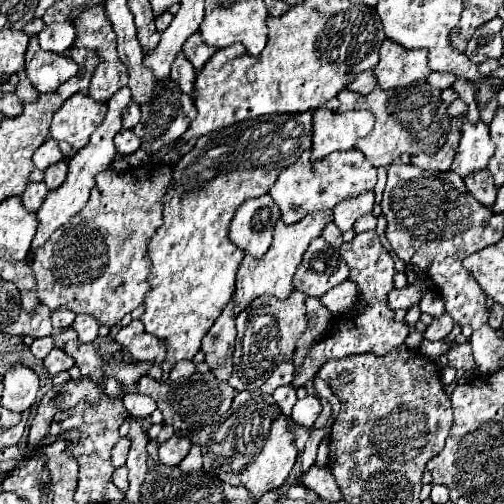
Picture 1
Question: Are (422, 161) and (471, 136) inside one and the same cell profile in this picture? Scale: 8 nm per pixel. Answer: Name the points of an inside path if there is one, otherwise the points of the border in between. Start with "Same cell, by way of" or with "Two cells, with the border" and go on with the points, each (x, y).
Two cells, with the border (450, 170), (452, 161), (454, 160), (454, 155), (456, 154), (461, 139), (461, 127), (459, 122), (466, 117)

